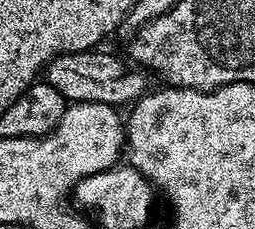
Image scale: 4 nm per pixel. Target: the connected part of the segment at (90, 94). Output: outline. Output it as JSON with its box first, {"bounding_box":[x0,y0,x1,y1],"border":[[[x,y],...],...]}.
{"bounding_box":[45,48,147,107],"border":[[[92,48],[79,53],[65,53],[53,57],[45,67],[45,81],[52,87],[56,87],[56,91],[60,91],[60,95],[64,95],[70,103],[83,101],[126,107],[147,92],[147,74],[141,68],[135,67],[129,60],[121,61],[114,53],[98,52],[102,51]]]}

